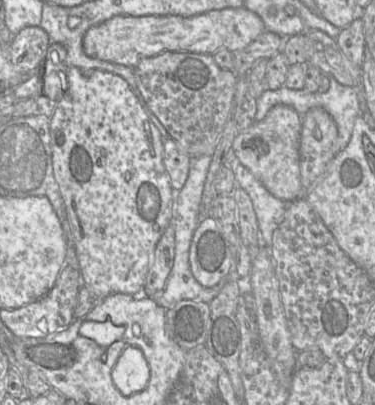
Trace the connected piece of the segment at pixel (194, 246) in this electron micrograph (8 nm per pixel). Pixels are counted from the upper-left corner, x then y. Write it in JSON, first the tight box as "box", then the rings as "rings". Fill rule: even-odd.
{"box":[189,217,240,287],"rings":[[[205,217],[194,231],[189,249],[189,264],[194,278],[205,287],[213,287],[223,278],[227,278],[227,282],[240,278],[235,269],[231,243],[212,217]]]}

